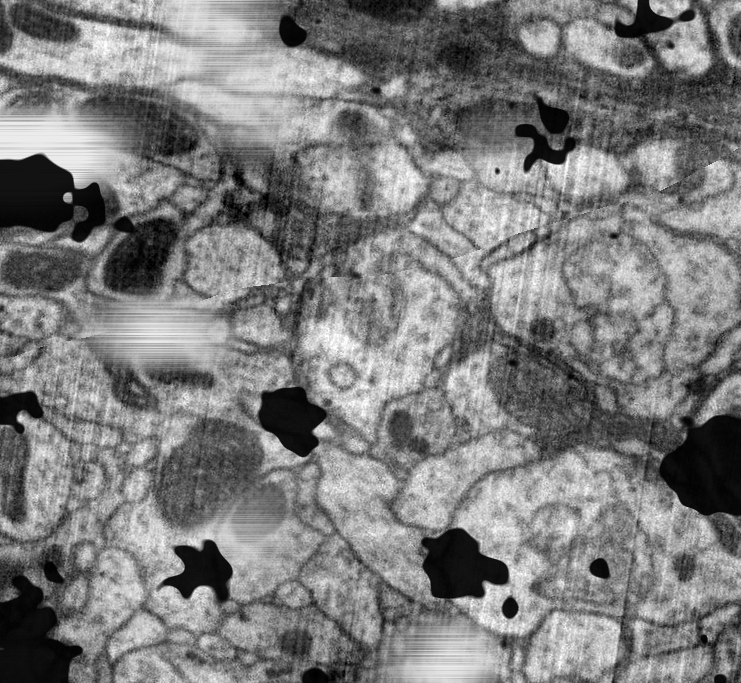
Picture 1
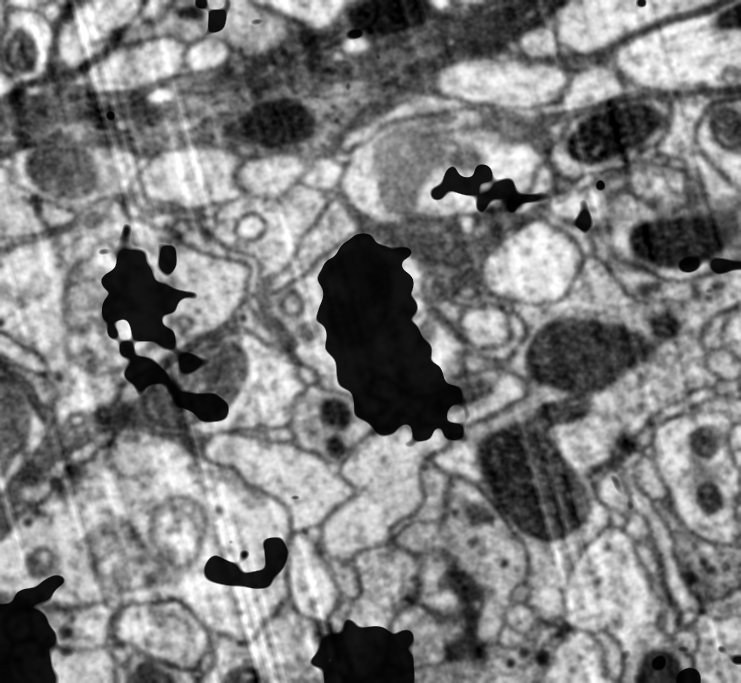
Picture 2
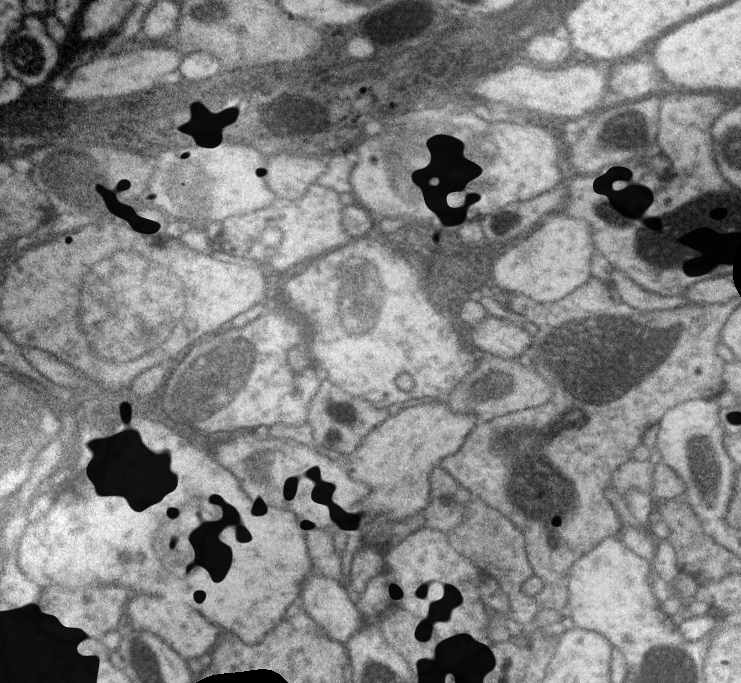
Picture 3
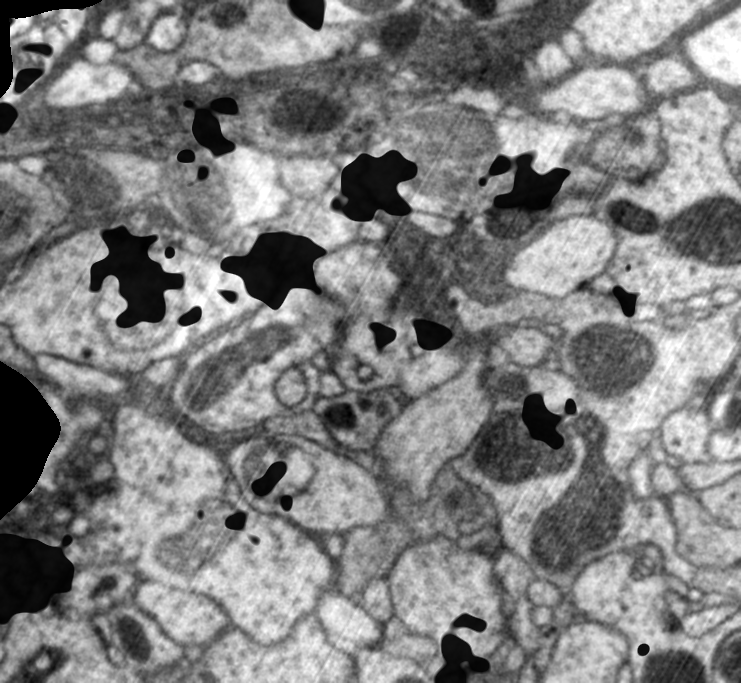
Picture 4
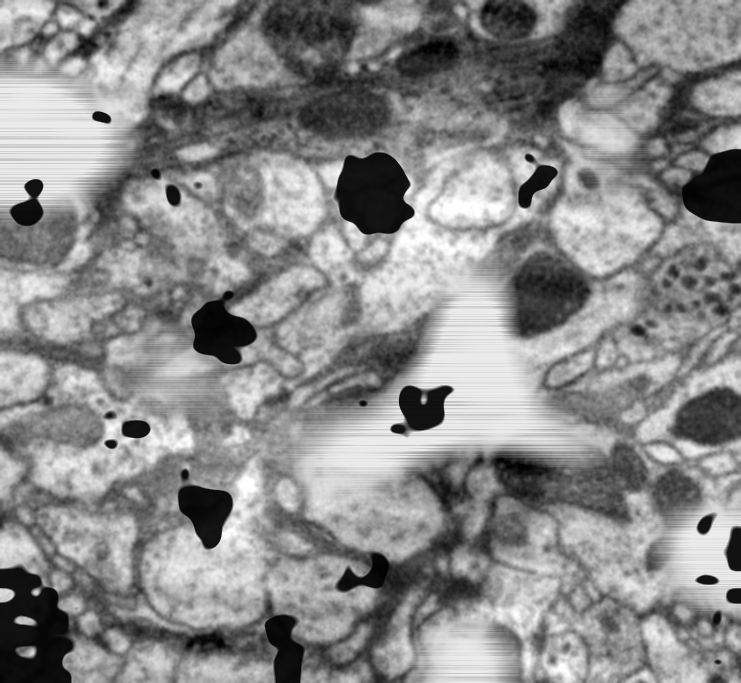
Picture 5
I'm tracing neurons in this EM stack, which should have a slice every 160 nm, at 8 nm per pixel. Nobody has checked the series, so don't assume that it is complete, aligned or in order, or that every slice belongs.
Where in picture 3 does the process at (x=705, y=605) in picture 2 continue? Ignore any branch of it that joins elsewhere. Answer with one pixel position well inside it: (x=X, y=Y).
(x=738, y=592)

